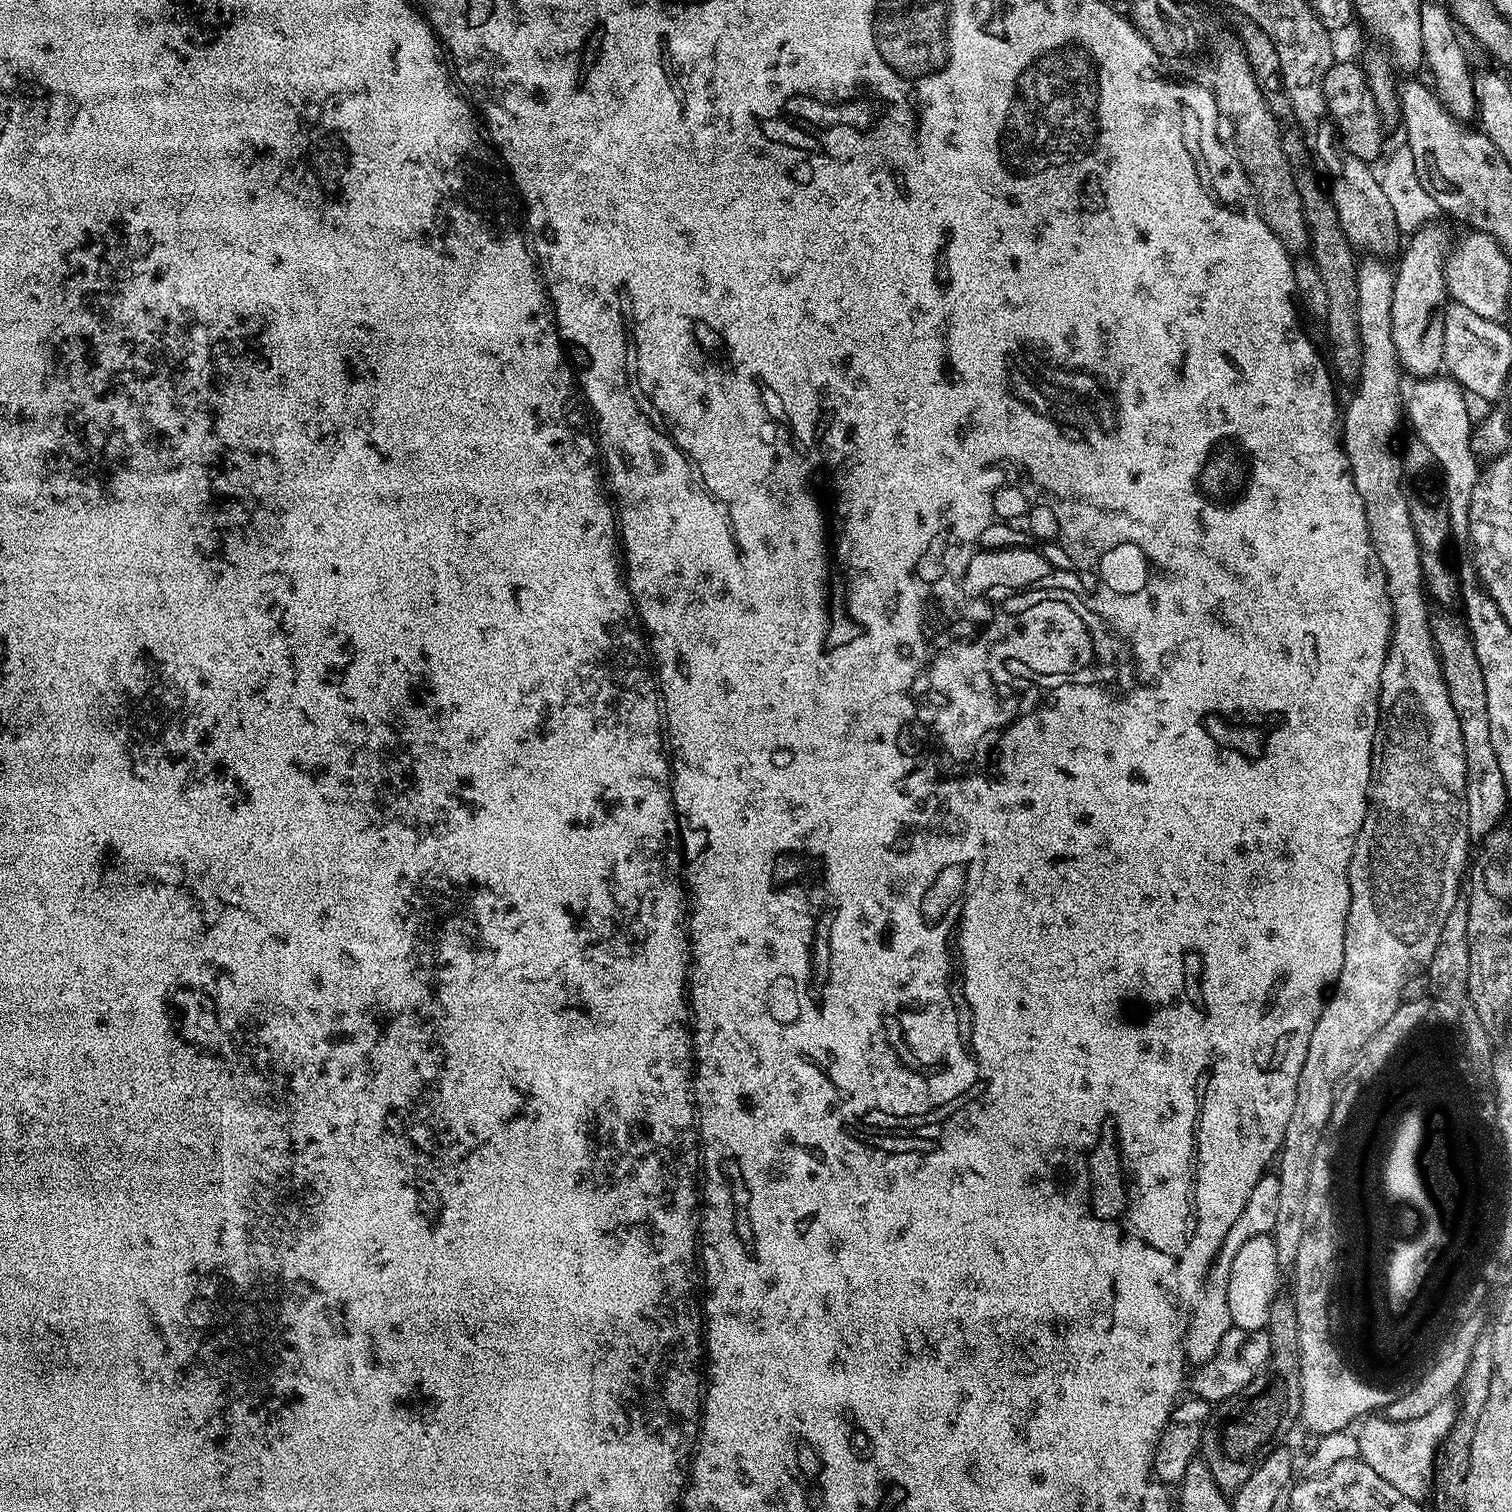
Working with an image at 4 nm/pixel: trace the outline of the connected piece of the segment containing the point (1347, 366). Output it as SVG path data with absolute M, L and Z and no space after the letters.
M1296 130L1285 131L1280 137L1280 145L1290 162L1290 170L1294 174L1294 186L1298 186L1298 198L1302 198L1302 214L1306 218L1308 227L1310 258L1318 266L1318 274L1322 274L1322 282L1326 285L1326 310L1328 311L1326 323L1328 323L1328 340L1332 343L1330 364L1339 379L1341 376L1342 379L1352 382L1360 375L1358 282L1356 281L1358 256L1342 230L1342 222L1338 222L1338 210L1334 210L1334 202L1328 197L1328 189L1322 183L1313 165L1312 156L1304 144L1303 136Z

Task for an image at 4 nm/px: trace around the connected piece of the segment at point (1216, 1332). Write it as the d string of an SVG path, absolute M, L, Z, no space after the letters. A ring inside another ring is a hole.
M1266 1174L1258 1182L1258 1186L1254 1186L1254 1190L1250 1190L1246 1210L1242 1210L1242 1214L1238 1214L1234 1226L1230 1226L1229 1233L1222 1240L1222 1246L1206 1274L1200 1296L1196 1299L1196 1309L1192 1311L1192 1317L1184 1335L1184 1358L1189 1365L1199 1366L1210 1362L1210 1358L1214 1358L1218 1346L1222 1346L1222 1338L1226 1338L1226 1334L1232 1329L1230 1269L1234 1266L1234 1258L1238 1254L1238 1250L1242 1250L1242 1246L1247 1240L1255 1236L1267 1236L1271 1233L1274 1221L1278 1219L1279 1197L1278 1178L1275 1174Z

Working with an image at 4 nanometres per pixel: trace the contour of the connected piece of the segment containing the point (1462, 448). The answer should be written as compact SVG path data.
M1448 374L1416 378L1411 383L1412 389L1406 392L1406 420L1412 423L1411 435L1430 450L1438 472L1440 468L1438 480L1442 485L1442 504L1449 516L1451 539L1467 545L1470 541L1470 506L1482 468L1476 465L1476 452L1472 449L1474 424L1472 428L1472 416L1464 401L1466 393Z

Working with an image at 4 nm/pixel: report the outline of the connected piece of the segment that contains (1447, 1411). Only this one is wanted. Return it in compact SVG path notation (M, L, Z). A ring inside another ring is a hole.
M1451 1399L1443 1400L1441 1404L1434 1406L1434 1410L1422 1414L1422 1418L1407 1422L1389 1420L1380 1414L1365 1419L1359 1425L1360 1437L1356 1440L1360 1447L1359 1459L1368 1463L1370 1470L1374 1470L1378 1478L1386 1478L1386 1482L1390 1482L1394 1490L1402 1490L1406 1498L1417 1502L1427 1501L1428 1483L1434 1480L1434 1473L1437 1471L1437 1453L1454 1426L1458 1408L1452 1403Z

